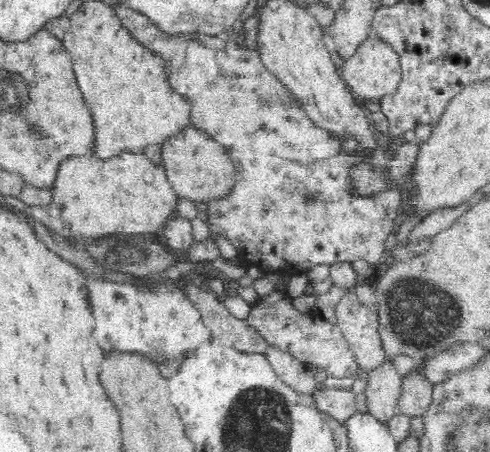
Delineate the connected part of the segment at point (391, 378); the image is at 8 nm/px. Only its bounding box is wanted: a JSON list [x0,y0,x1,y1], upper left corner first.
[363,355,403,422]

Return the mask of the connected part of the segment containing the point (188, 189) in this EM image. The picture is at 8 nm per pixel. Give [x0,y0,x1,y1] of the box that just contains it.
[161,125,234,201]

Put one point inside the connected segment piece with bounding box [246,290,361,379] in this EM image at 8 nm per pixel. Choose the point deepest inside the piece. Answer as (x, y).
(309, 338)

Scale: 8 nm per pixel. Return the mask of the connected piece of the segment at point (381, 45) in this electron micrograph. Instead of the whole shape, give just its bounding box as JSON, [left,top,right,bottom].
[339,32,403,101]

